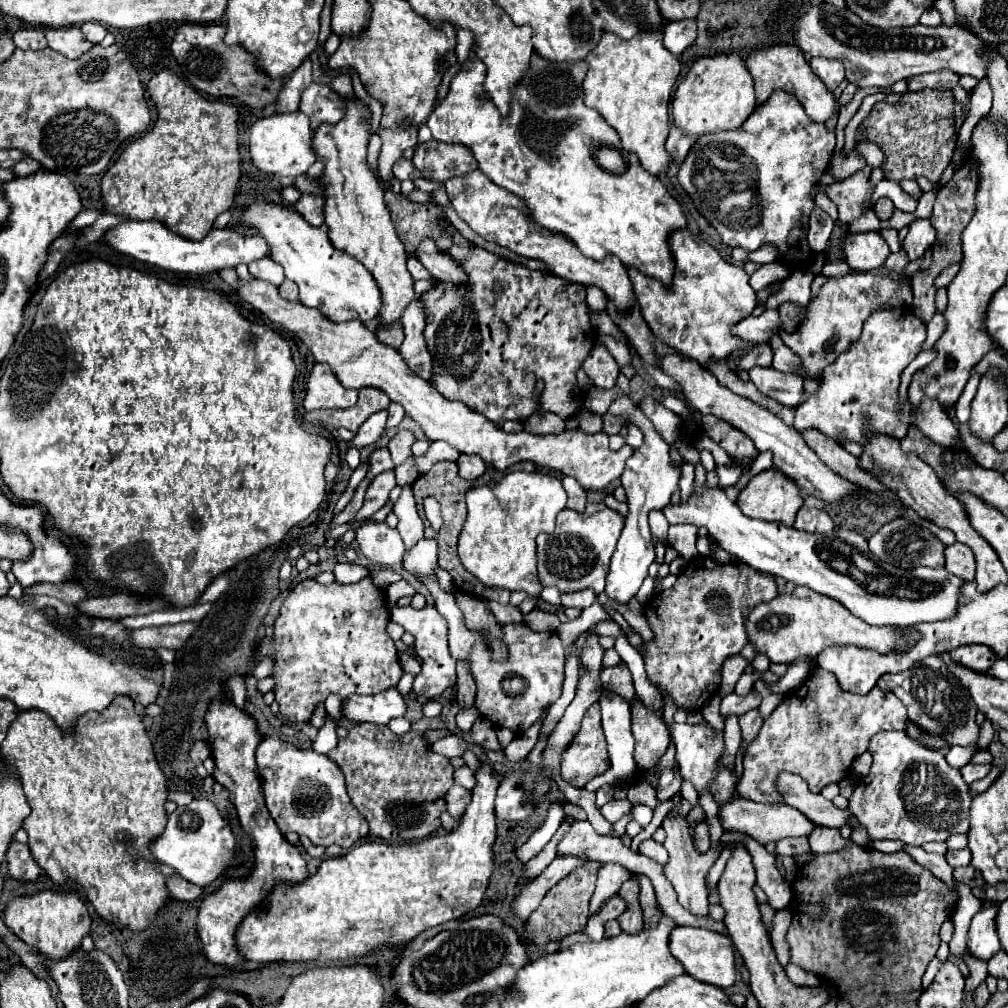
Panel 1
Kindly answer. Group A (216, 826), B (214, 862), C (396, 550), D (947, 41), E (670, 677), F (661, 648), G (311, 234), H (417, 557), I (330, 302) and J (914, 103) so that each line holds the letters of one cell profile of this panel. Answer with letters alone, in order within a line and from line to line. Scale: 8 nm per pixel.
A B
C
D
E F
G I
H
J

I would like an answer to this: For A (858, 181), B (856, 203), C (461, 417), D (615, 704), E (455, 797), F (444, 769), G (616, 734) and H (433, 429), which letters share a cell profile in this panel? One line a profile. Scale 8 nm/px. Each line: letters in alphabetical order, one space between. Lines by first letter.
A B
C H
D G
E
F

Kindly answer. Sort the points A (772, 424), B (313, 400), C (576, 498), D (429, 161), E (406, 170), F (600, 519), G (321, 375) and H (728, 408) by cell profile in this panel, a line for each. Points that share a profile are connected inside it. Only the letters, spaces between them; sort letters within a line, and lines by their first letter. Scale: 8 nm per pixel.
A H
B G
C
D
E
F

